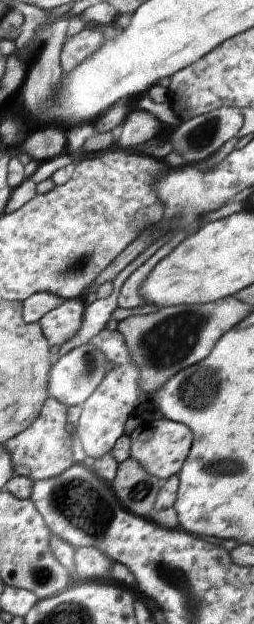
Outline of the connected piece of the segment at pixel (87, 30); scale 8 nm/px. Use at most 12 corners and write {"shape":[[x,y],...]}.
{"shape":[[88,25],[67,38],[60,53],[63,74],[100,48],[103,26]]}

